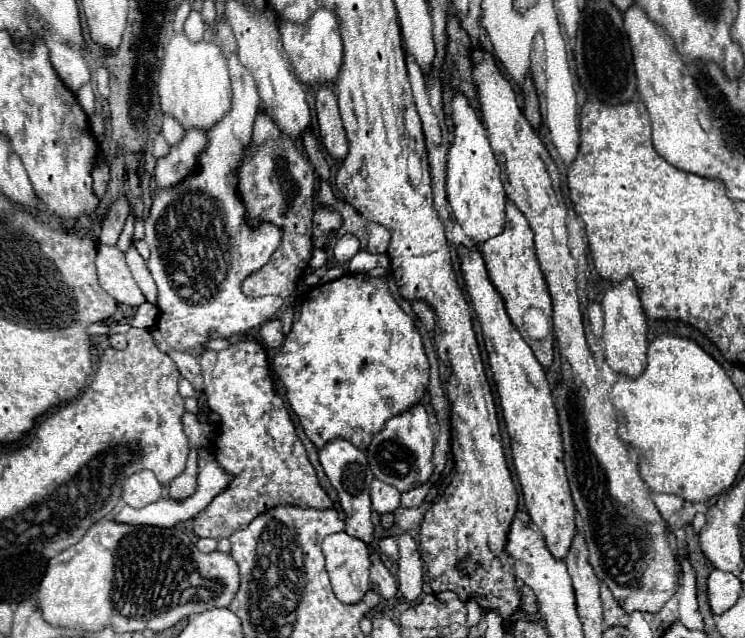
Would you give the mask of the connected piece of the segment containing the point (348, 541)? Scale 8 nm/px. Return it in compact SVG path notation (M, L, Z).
M338 532L338 534L330 534L322 542L322 552L326 556L326 572L332 582L332 592L336 594L336 598L344 604L362 602L364 594L368 594L368 590L370 590L370 580L368 580L370 550L368 550L368 546L362 540L348 536L346 532Z

